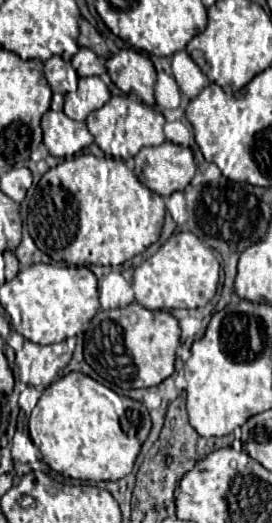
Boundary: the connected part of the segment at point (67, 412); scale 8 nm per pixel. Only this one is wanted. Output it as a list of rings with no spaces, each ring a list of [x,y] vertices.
[[[69,372],[43,390],[29,416],[29,434],[51,470],[89,484],[117,481],[131,474],[141,442],[121,430],[121,418],[109,402],[109,390],[81,372]]]

